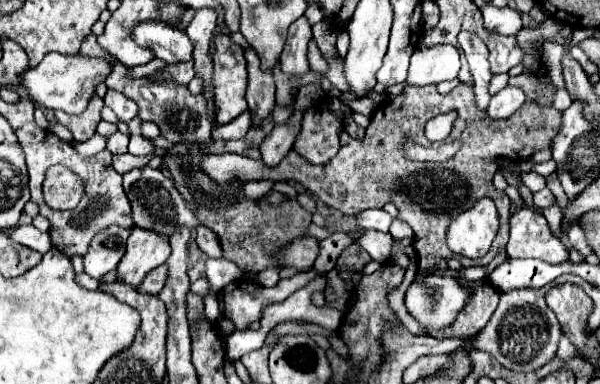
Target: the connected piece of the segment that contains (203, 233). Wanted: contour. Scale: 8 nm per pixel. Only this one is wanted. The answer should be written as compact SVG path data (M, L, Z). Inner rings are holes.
M198 226L198 236L196 236L198 246L202 248L202 252L210 258L222 258L222 250L220 250L220 242L216 238L216 234L212 230L208 230L206 226Z

